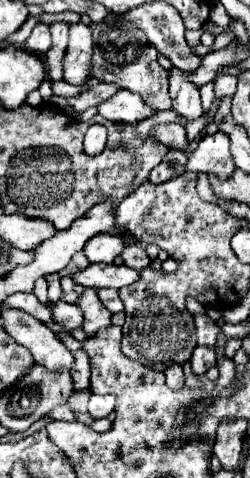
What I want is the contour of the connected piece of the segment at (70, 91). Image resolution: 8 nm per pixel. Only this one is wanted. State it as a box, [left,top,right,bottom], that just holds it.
[52,81,91,97]

